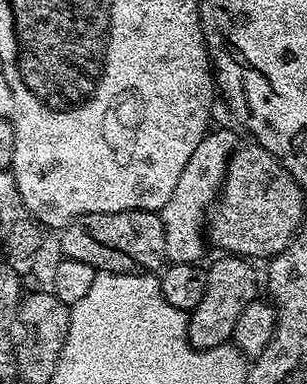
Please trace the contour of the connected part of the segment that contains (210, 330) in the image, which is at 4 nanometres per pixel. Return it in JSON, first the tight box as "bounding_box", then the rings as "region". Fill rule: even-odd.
{"bounding_box":[189,256,258,350],"region":[[[221,256],[218,262],[208,263],[207,292],[189,314],[189,342],[196,350],[226,345],[232,339],[235,324],[239,324],[239,316],[243,316],[243,308],[258,301],[257,274],[253,266],[250,259],[240,256]]]}

